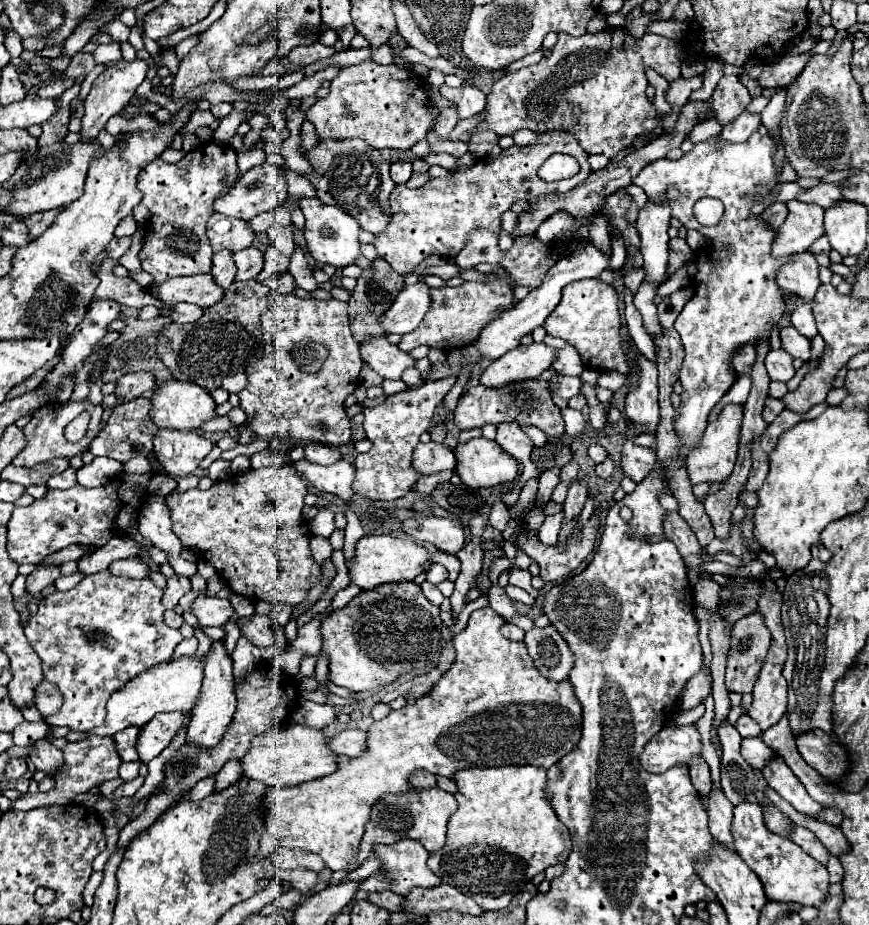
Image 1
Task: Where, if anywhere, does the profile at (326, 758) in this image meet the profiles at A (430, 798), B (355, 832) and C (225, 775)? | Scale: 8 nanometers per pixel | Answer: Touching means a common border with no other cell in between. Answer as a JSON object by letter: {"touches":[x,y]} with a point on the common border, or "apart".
{"A":"apart","B":{"touches":[309,780]},"C":{"touches":[239,767]}}

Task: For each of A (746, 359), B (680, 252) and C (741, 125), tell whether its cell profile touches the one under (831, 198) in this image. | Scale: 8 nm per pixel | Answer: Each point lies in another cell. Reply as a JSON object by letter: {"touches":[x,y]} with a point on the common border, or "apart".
{"A":"apart","B":"apart","C":"apart"}

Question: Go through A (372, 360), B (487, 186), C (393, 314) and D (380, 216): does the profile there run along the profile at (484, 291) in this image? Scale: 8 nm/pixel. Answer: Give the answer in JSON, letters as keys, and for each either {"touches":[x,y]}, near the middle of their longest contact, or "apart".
{"A":{"touches":[402,350]},"B":"apart","C":{"touches":[424,315]},"D":"apart"}

